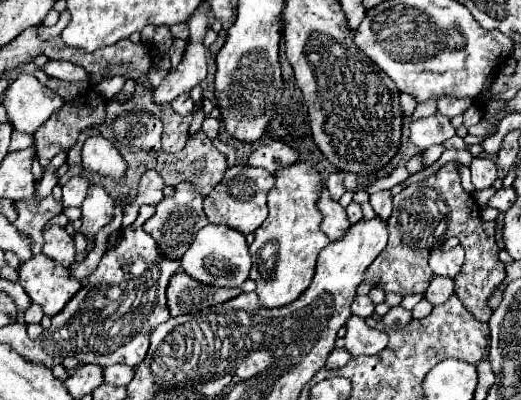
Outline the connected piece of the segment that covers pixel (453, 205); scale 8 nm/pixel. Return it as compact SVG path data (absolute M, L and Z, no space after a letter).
M445 163L431 177L417 181L393 197L393 215L387 219L389 243L381 255L371 263L365 279L381 279L379 287L389 293L413 295L425 293L429 281L433 279L427 259L431 251L445 243L449 237L457 237L459 245L465 249L465 262L460 273L454 278L455 294L459 301L475 311L473 317L487 323L493 309L487 305L491 293L505 279L505 265L499 261L499 247L495 241L495 221L483 221L481 209L467 191L461 187L457 165Z

